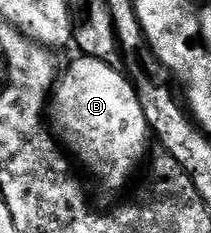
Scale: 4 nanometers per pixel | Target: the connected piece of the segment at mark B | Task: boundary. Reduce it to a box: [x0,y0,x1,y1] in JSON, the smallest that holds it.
[52,57,148,191]

